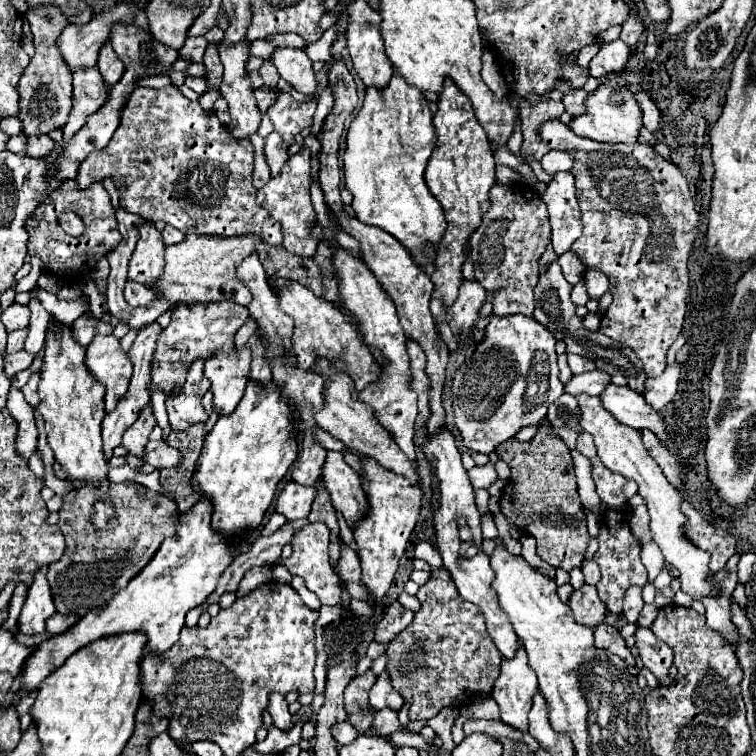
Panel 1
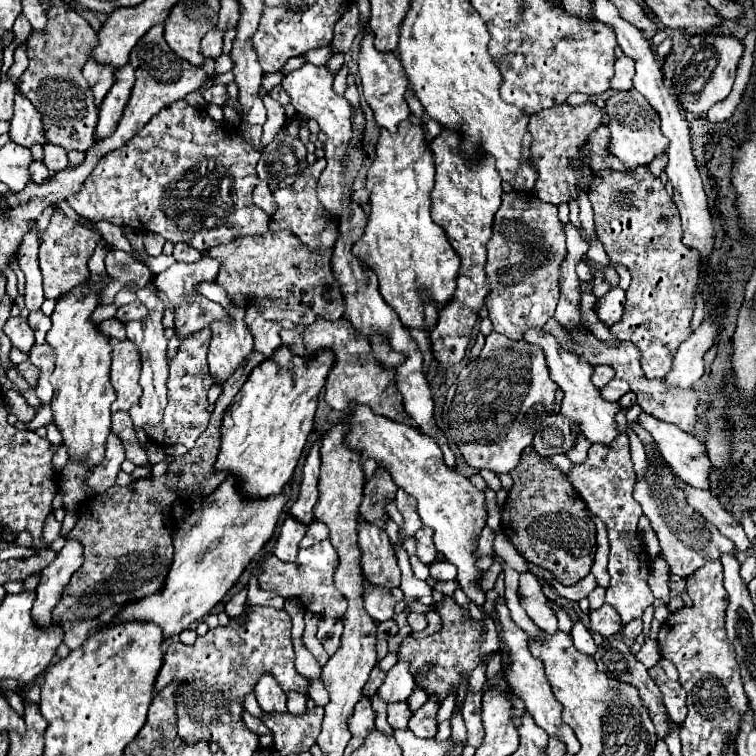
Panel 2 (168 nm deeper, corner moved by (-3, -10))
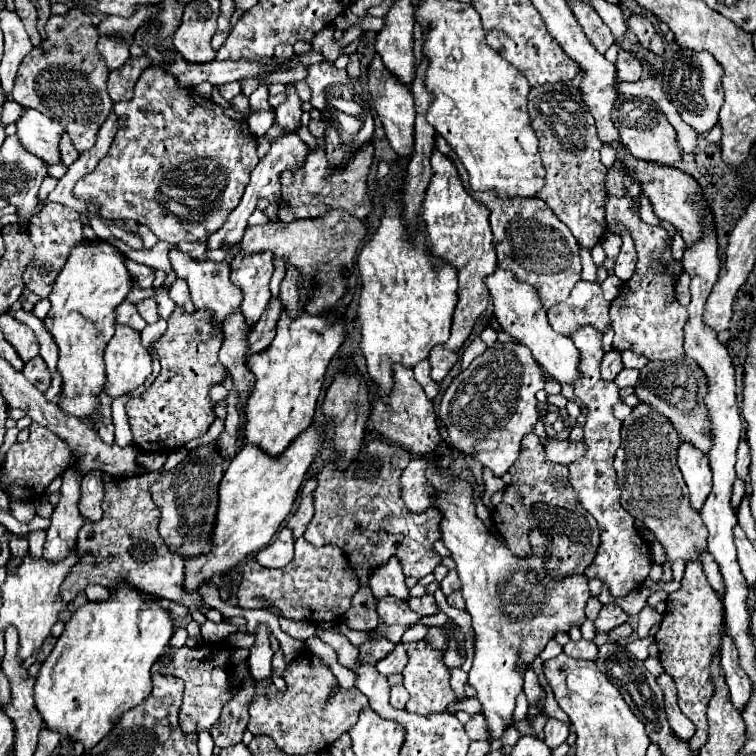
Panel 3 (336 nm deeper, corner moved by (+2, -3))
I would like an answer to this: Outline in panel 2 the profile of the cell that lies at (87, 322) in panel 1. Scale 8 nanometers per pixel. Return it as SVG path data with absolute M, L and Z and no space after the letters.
M106 319L102 323L98 323L98 333L112 339L126 339L126 331L124 331L124 323L120 323L118 319Z

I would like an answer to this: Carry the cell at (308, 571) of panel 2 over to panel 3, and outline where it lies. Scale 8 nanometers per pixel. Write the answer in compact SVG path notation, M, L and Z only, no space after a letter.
M305 538L295 544L293 560L277 570L263 568L255 558L251 558L243 570L243 580L237 590L237 600L241 608L265 608L275 616L289 620L319 622L341 622L343 614L349 610L353 592L357 592L357 576L349 572L349 562L337 546L313 546Z

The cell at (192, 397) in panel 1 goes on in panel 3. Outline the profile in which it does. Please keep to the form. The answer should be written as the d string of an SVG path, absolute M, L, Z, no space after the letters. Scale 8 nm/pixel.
M175 308L167 322L169 322L167 332L155 344L155 352L159 354L159 360L161 360L159 376L153 380L153 384L149 388L145 388L137 396L131 396L125 404L125 412L129 418L131 432L133 432L133 444L141 452L169 454L169 452L185 446L187 442L203 436L209 430L211 422L215 420L215 402L211 400L209 390L213 384L221 382L225 376L223 372L227 372L217 356L223 340L221 340L221 336L209 336L209 332L213 332L213 324L209 324L209 312L195 310L193 314L189 314L183 308Z

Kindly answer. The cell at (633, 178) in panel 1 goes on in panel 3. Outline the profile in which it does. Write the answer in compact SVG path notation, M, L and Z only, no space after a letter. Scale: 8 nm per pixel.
M605 196L607 210L607 228L615 232L617 222L631 228L631 236L635 240L635 248L639 254L639 264L633 280L625 286L623 294L611 304L611 320L613 320L613 350L623 352L631 350L635 354L643 354L651 360L673 360L683 356L683 326L687 322L687 308L681 306L675 298L675 282L683 274L679 262L671 258L671 246L667 244L667 230L661 226L645 224L633 210L633 200Z

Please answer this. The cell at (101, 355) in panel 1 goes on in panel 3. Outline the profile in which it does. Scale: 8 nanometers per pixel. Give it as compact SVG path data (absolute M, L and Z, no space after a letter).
M115 326L115 336L105 348L105 392L115 398L133 392L151 374L151 356L141 346L141 336L129 326Z

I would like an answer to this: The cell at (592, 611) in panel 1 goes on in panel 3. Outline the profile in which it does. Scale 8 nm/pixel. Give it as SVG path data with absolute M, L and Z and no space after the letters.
M607 604L607 606L603 606L601 608L601 612L599 612L599 616L597 616L597 620L595 620L595 628L599 630L599 632L611 632L613 628L617 628L617 626L621 626L623 622L627 622L627 614L615 604Z

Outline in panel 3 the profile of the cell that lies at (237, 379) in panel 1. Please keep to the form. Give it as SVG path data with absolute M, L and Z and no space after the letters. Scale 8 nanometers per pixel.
M171 246L169 260L171 260L171 266L177 272L177 276L187 280L195 308L211 308L213 316L215 316L215 324L217 324L217 328L221 328L227 314L241 306L241 290L229 280L229 272L231 272L229 264L213 262L213 260L193 260L191 256L185 256L177 246Z

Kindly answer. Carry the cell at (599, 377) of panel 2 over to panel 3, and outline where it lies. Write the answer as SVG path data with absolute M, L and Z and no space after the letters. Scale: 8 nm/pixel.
M617 352L605 354L603 362L601 362L601 378L603 380L615 380L615 376L617 376L619 370L623 370L621 354L617 354Z

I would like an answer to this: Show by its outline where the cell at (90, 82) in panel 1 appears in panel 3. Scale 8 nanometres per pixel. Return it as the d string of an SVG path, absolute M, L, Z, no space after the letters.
M101 36L99 38L99 52L107 60L109 70L117 70L119 66L123 66L131 58L129 46L131 46L131 40L121 40L115 36Z

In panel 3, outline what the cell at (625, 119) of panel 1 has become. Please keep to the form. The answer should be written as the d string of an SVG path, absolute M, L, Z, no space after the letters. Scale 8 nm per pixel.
M619 94L615 108L613 108L613 122L617 130L621 132L623 144L633 152L633 156L641 160L651 160L657 164L667 164L667 166L673 166L683 160L681 148L677 142L677 132L653 100Z

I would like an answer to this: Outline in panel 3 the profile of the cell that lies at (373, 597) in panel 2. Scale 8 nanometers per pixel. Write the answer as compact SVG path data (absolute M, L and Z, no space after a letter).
M391 596L381 598L377 604L377 612L383 624L403 624L403 626L413 626L421 620L421 616L417 616L417 612L413 612L409 608L407 602L395 600Z

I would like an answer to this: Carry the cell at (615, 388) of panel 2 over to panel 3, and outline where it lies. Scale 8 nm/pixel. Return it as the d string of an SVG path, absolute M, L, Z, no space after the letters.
M623 368L623 370L619 372L619 376L615 378L615 384L617 384L619 388L625 388L625 386L635 388L635 386L637 386L637 380L639 380L639 370L635 370L635 368Z

